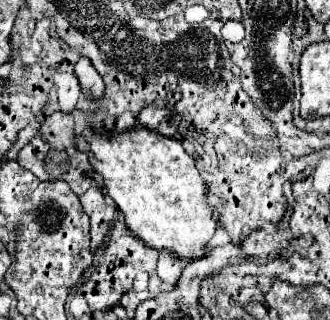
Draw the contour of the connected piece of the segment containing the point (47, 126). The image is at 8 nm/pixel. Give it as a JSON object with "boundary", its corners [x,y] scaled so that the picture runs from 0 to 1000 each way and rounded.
{"boundary":[[[161,350],[136,363],[106,431],[52,475],[52,506],[64,525],[94,531],[124,563],[191,563],[215,581],[215,594],[245,613],[276,581],[276,513],[252,475],[227,469],[227,381],[215,356]]]}

